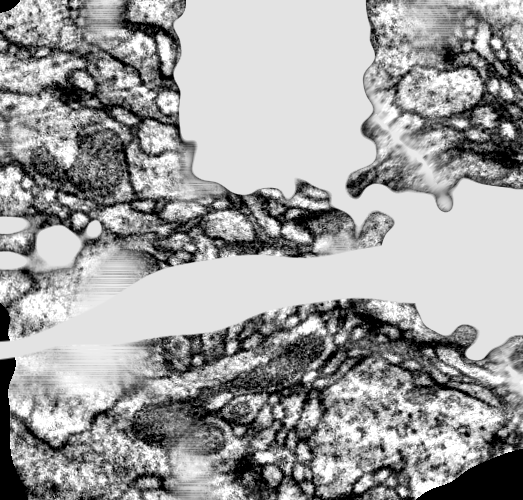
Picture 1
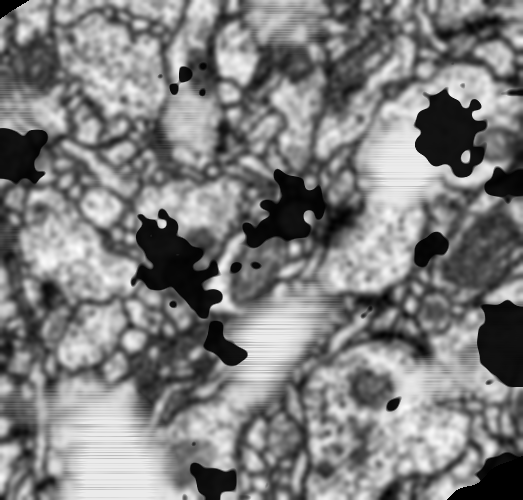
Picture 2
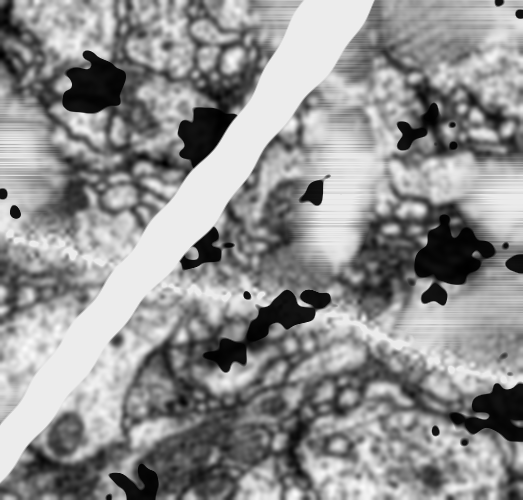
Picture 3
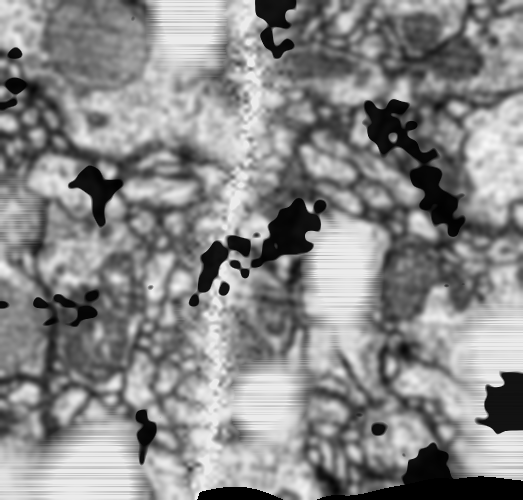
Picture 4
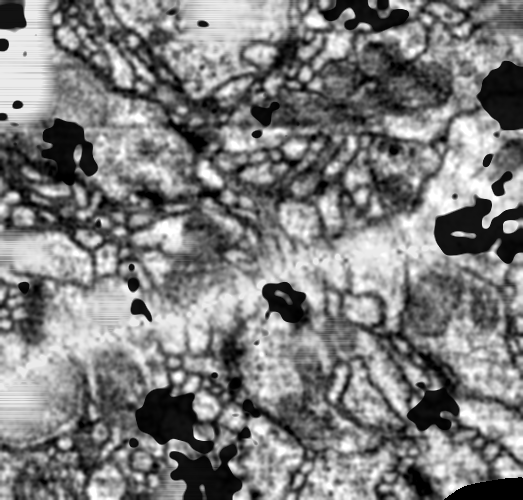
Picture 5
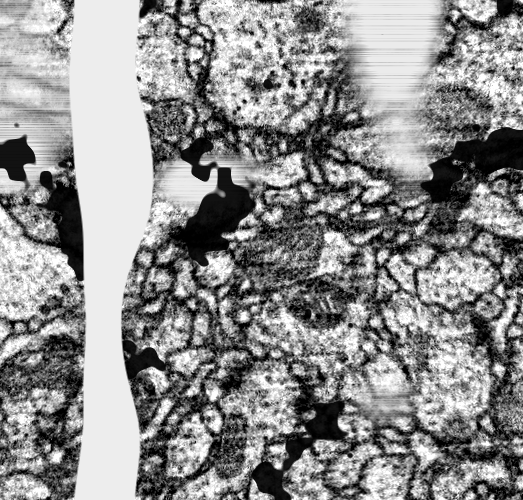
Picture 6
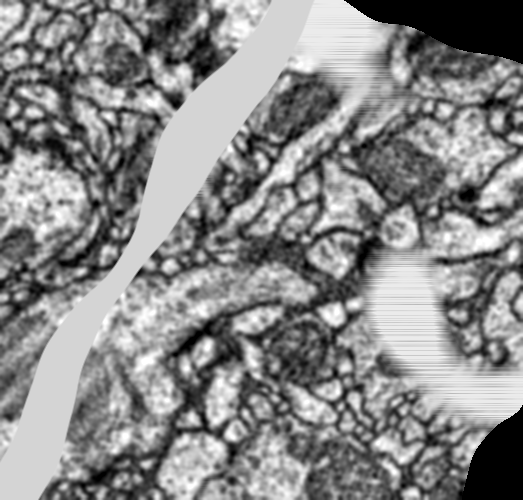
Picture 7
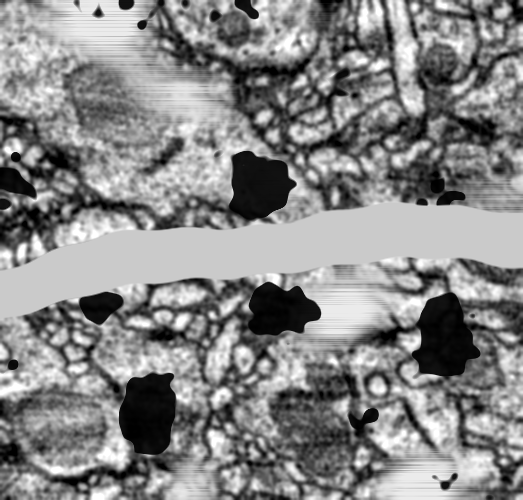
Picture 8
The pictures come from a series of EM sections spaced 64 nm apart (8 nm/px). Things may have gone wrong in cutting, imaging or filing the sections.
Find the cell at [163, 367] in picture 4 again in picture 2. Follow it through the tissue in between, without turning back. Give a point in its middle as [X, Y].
[118, 153]

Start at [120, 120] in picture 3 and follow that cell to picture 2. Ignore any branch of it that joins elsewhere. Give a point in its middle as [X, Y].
[230, 94]

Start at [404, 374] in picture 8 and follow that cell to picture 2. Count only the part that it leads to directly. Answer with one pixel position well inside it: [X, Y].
[265, 129]

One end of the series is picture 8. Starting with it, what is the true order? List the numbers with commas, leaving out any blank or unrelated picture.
8, 7, 4, 1, 5, 3, 6, 2

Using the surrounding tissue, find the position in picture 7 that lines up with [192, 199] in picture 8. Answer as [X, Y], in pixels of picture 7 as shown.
[174, 363]

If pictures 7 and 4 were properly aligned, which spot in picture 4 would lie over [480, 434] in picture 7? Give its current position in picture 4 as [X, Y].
[180, 465]

